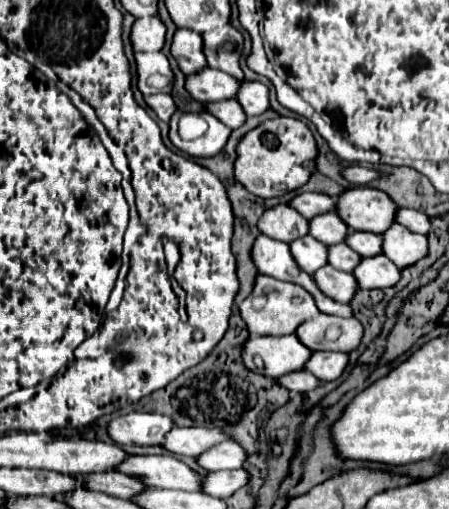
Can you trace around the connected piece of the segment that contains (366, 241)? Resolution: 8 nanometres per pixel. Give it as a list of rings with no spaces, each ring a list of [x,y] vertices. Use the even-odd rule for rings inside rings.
[[[349,231],[345,243],[363,257],[375,257],[381,253],[381,235],[369,231]]]

